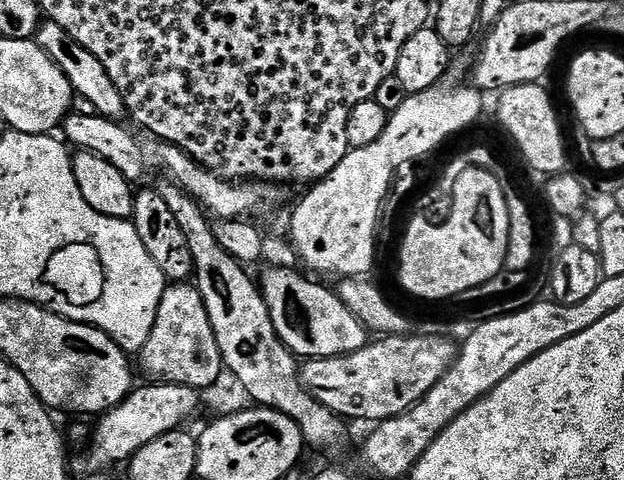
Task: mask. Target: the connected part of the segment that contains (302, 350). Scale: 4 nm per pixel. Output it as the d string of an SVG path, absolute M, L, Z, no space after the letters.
M268 270L262 281L264 303L270 312L274 332L282 344L297 359L329 358L358 352L358 348L367 346L369 331L336 295L335 289L319 286L311 277L303 278L292 270Z

